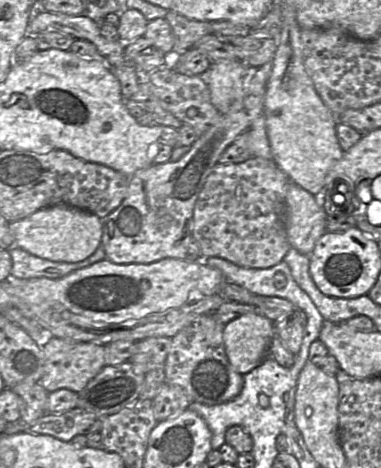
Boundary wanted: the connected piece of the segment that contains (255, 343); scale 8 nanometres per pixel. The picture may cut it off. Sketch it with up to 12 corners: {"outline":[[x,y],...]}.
{"outline":[[246,313],[224,327],[227,358],[245,375],[269,356],[274,322]]}

